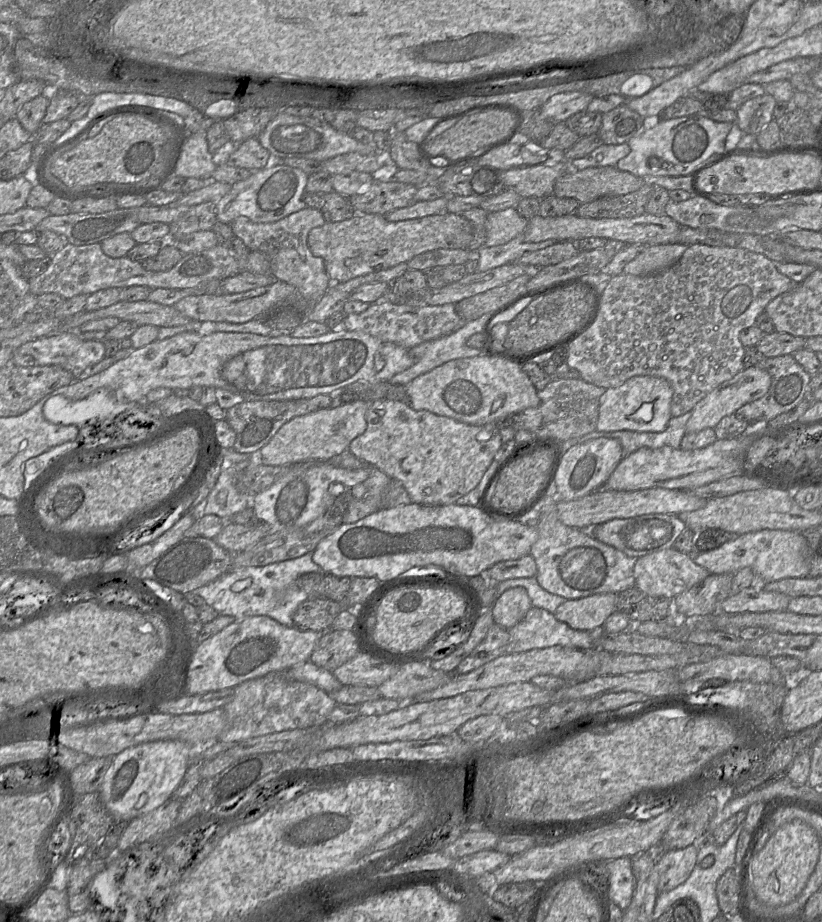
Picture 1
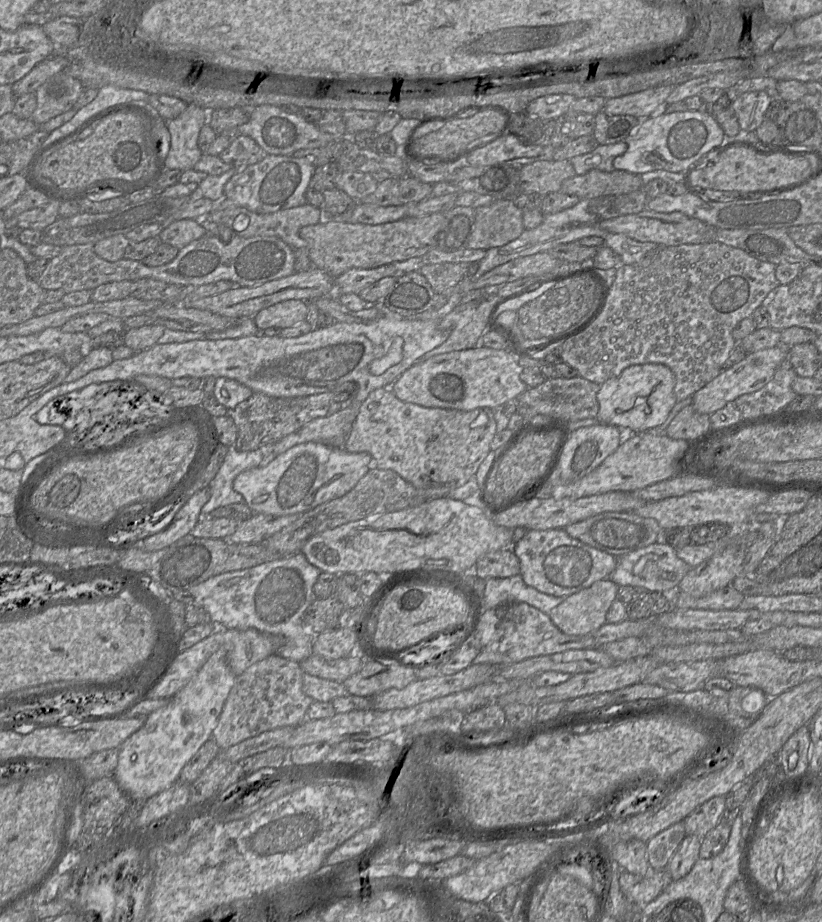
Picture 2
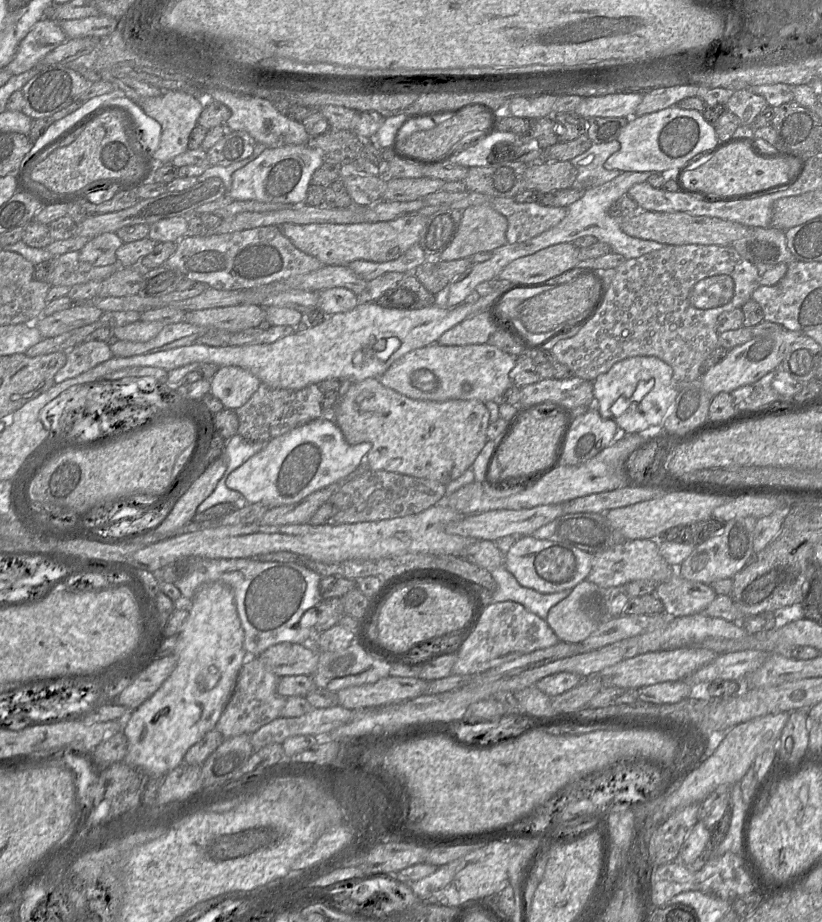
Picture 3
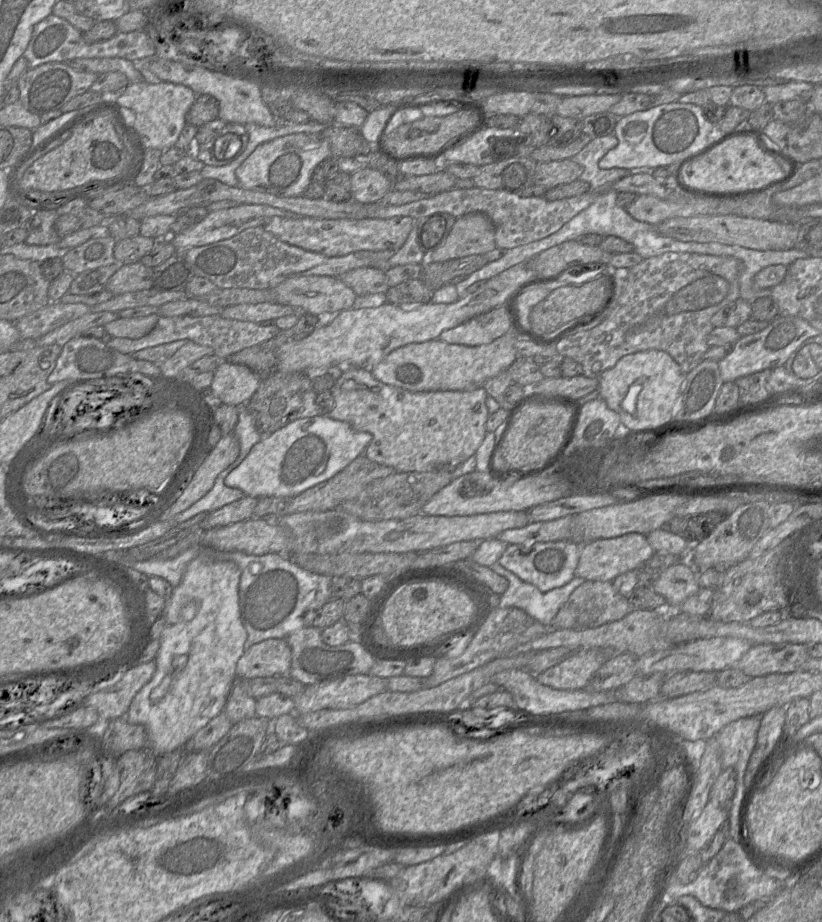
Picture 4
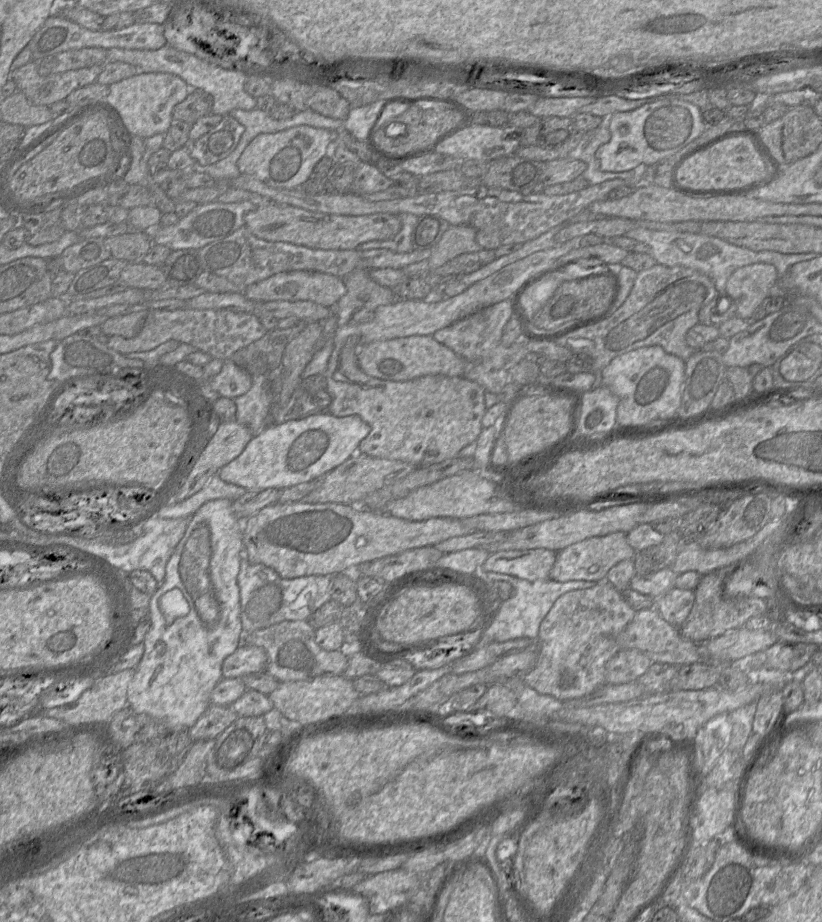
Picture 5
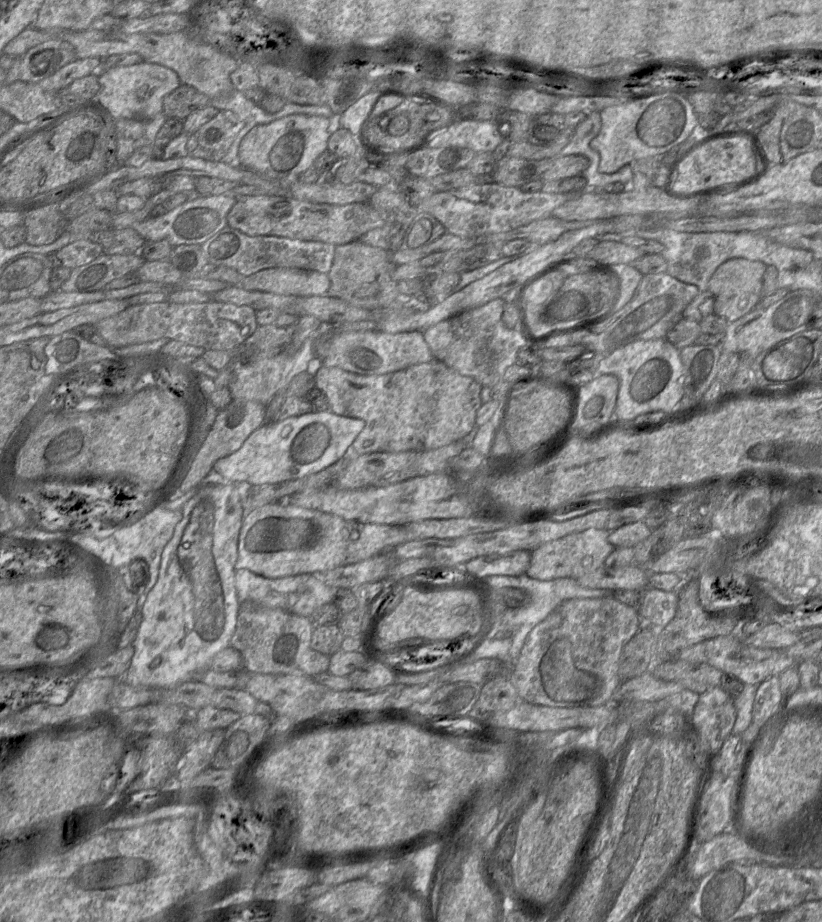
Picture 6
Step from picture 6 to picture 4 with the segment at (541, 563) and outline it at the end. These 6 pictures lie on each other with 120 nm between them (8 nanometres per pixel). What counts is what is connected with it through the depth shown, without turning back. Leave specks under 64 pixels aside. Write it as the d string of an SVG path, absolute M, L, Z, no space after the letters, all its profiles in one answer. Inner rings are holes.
M628 533L610 539L593 540L581 546L575 576L590 581L612 582L620 574L637 570L654 553L646 535L640 533Z

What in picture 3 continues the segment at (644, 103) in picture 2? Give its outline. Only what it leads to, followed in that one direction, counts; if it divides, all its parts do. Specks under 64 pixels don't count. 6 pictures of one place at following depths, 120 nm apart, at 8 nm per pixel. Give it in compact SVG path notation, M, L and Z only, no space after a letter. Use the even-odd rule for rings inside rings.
M624 92L583 97L574 113L588 117L625 117L630 121L643 99L644 93Z

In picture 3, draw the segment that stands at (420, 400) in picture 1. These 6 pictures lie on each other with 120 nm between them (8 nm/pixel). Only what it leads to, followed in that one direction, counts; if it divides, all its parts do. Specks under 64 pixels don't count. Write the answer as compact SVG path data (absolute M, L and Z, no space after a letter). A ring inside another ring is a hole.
M432 343L414 349L397 360L379 377L390 389L412 399L445 401L452 399L499 401L512 385L509 373L516 365L516 357L497 347L484 344L444 346Z

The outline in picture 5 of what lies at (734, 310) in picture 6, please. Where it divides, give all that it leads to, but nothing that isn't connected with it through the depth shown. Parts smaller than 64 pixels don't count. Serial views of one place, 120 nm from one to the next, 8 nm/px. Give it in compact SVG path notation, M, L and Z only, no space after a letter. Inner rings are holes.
M754 263L737 268L725 286L725 294L736 304L736 316L753 320L755 311L769 296L770 289L778 278L776 267L768 263Z

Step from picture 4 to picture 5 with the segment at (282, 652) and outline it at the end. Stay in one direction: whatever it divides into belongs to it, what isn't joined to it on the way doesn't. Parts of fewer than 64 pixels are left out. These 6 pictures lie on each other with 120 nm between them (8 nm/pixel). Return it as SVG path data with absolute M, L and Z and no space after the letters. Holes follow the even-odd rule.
M242 644L224 659L222 677L241 678L246 674L265 671L266 666L267 655L263 648Z

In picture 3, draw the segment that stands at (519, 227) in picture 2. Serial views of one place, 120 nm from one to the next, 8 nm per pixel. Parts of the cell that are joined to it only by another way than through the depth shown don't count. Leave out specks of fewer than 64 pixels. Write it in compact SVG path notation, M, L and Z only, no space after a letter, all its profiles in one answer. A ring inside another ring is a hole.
M473 205L462 211L455 237L439 259L451 261L492 251L506 243L507 220L489 205Z

